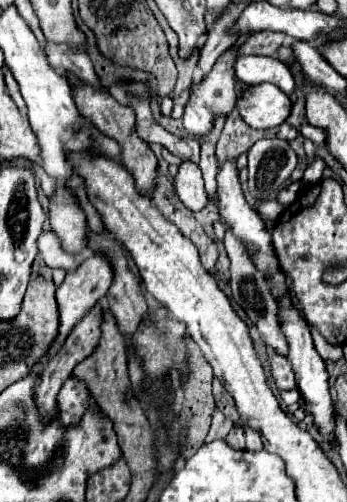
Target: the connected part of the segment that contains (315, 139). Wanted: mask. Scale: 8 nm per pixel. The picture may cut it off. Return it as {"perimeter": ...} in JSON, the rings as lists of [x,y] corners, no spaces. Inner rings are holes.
{"perimeter":[[[303,126],[301,128],[301,134],[305,136],[305,138],[309,138],[317,148],[325,148],[325,144],[327,144],[327,132],[325,132],[325,128],[317,128],[317,126]]]}

